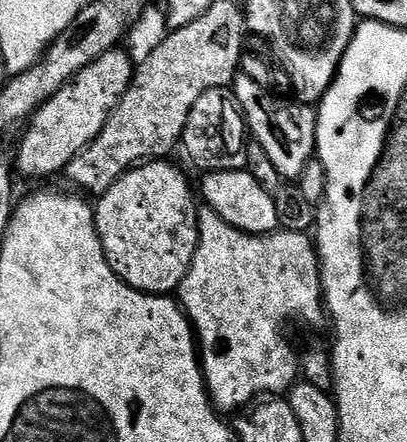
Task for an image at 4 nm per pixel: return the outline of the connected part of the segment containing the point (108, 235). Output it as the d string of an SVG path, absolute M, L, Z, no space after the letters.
M151 159L128 169L98 198L99 205L97 201L94 206L95 230L99 233L105 259L129 287L156 295L171 295L178 290L199 246L200 206L195 205L195 197L197 201L196 190L195 193L191 190L186 175L177 166L170 165L167 159Z

